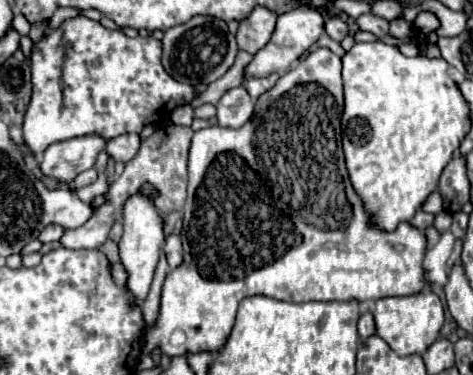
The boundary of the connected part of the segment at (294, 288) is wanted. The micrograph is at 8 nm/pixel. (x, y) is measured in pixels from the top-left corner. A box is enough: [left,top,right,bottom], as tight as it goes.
[142,49,426,357]

